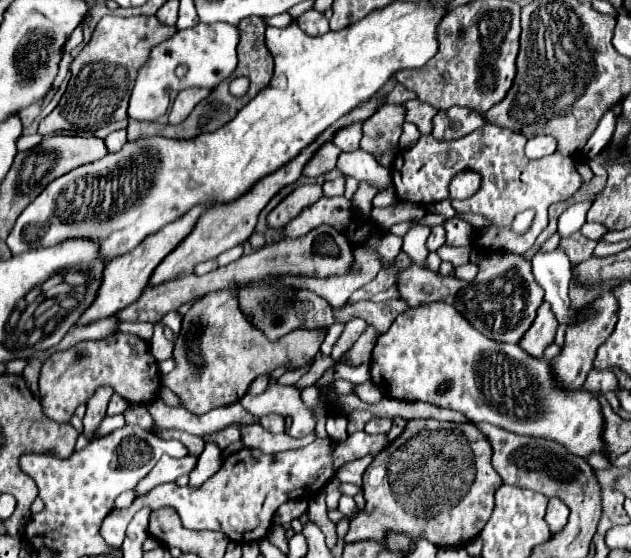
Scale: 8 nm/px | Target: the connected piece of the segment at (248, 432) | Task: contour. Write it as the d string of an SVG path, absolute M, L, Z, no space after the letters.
M258 423L247 426L238 425L238 427L245 447L259 449L267 454L289 449L299 449L307 446L316 439L315 431L301 439L293 439L285 432L279 434L271 433Z

